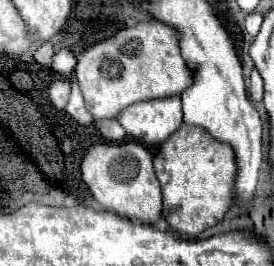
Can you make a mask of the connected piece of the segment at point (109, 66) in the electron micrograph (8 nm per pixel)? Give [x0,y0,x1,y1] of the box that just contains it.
[76,21,192,121]

